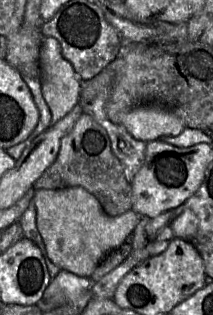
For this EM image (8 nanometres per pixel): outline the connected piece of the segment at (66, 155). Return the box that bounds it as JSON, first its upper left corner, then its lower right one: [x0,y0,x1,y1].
[32,113,132,217]

